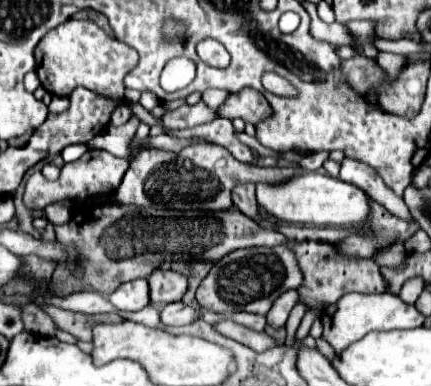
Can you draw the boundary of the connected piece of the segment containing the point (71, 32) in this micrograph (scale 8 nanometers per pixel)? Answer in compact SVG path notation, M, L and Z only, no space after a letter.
M66 20L50 30L36 46L36 74L42 86L56 96L70 96L76 86L84 86L100 96L124 98L124 76L136 68L138 52L128 44L110 38L102 28L90 20Z

